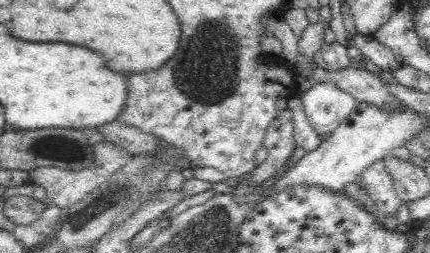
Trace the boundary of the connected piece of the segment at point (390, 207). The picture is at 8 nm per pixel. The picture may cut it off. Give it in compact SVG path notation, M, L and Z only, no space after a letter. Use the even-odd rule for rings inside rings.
M383 159L373 162L363 170L361 175L365 190L377 212L393 217L400 207L398 192L395 190L392 178L387 172Z

